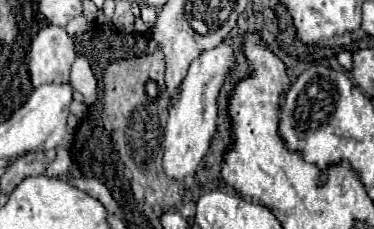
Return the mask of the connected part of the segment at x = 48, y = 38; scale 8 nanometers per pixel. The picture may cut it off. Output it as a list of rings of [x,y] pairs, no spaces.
[[[46,26],[38,32],[30,48],[30,80],[34,88],[40,84],[64,84],[70,78],[70,68],[76,58],[74,40],[64,28]]]

